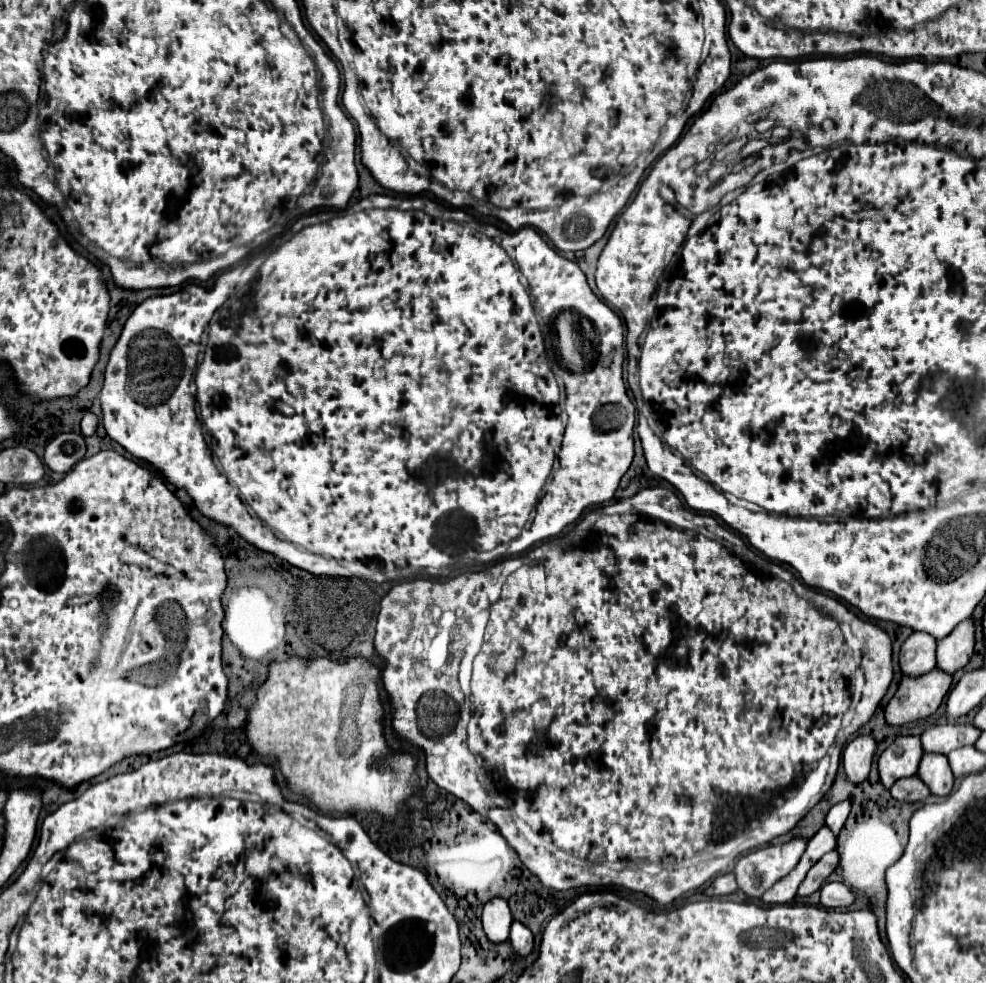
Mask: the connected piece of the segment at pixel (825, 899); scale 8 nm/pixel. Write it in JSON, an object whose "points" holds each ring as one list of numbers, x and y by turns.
{"points":[[826,883,820,891,820,904,827,909,848,908,854,897,844,883]]}

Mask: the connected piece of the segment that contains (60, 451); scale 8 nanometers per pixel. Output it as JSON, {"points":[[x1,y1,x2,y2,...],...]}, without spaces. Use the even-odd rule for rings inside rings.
{"points":[[62,433,44,451,44,463,56,473,68,473,86,457,86,441,80,433]]}

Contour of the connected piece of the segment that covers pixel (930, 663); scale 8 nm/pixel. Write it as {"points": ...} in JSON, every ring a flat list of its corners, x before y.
{"points":[[914,631,900,651,900,669,904,675,924,675,936,667,936,639,928,633]]}

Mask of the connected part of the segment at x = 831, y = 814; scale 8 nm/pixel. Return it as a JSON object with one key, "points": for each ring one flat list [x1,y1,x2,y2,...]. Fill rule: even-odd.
{"points":[[840,801,836,803,830,811,828,811,828,817,826,817,826,825,838,835,840,829,844,827,848,815,850,815,850,809,852,809,852,803,850,801]]}

